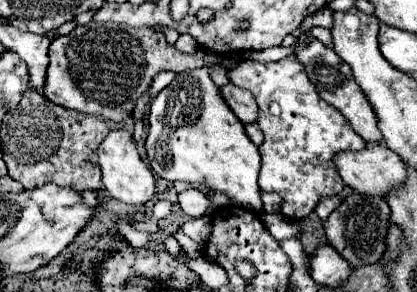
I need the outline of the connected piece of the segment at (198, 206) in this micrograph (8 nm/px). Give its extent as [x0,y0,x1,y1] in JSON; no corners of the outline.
[178,189,208,217]

